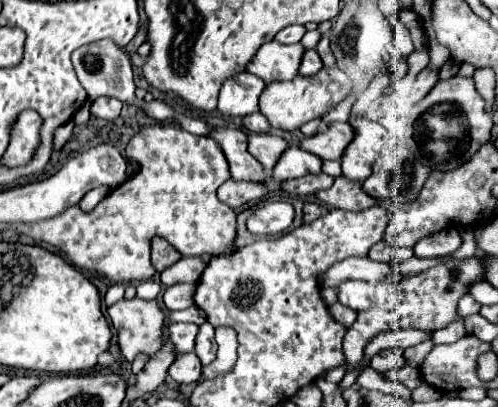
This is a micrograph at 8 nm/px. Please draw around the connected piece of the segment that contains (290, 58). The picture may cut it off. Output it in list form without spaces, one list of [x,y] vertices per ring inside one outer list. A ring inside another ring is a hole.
[[[275,40],[265,42],[253,60],[247,64],[247,72],[259,76],[265,84],[275,80],[291,80],[299,74],[305,48],[301,44],[279,44]]]

